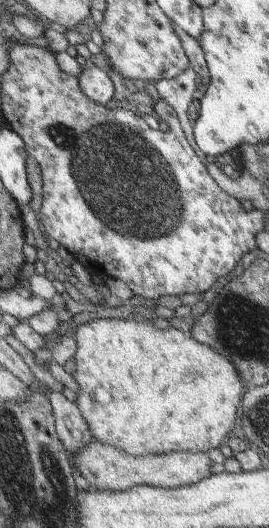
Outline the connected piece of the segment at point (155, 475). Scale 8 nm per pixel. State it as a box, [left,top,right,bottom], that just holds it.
[69,438,212,491]

